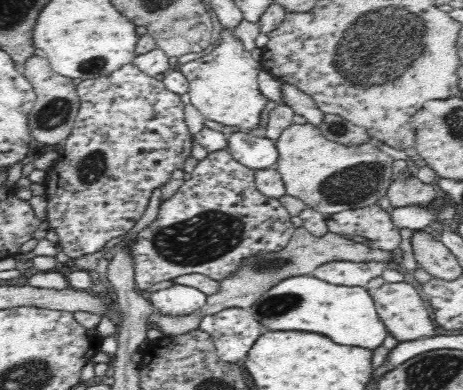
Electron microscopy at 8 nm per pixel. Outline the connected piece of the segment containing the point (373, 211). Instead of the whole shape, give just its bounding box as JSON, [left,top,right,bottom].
[326,204,401,252]

